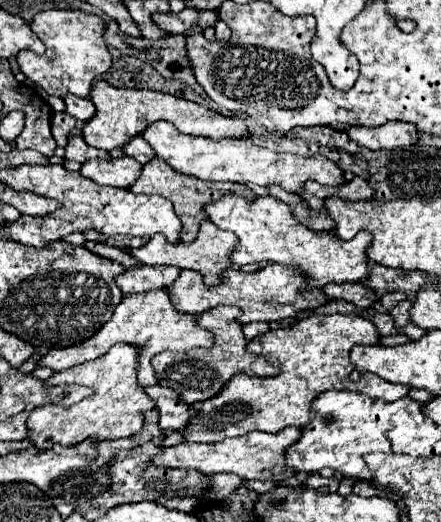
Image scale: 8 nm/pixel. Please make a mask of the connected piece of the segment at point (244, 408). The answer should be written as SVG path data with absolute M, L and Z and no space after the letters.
M355 313L349 315L313 315L297 321L291 327L267 331L253 341L249 341L247 349L263 355L269 363L279 363L281 373L277 377L233 377L223 393L217 397L195 403L199 415L189 421L189 429L185 429L185 439L191 443L217 443L229 437L239 437L249 431L265 431L277 433L289 425L305 425L309 423L309 409L313 399L329 389L349 389L365 393L373 399L397 401L405 397L411 387L409 385L393 385L385 383L385 379L361 371L359 381L351 379L353 363L349 361L349 353L355 345L381 345L381 335L373 321L367 321Z

